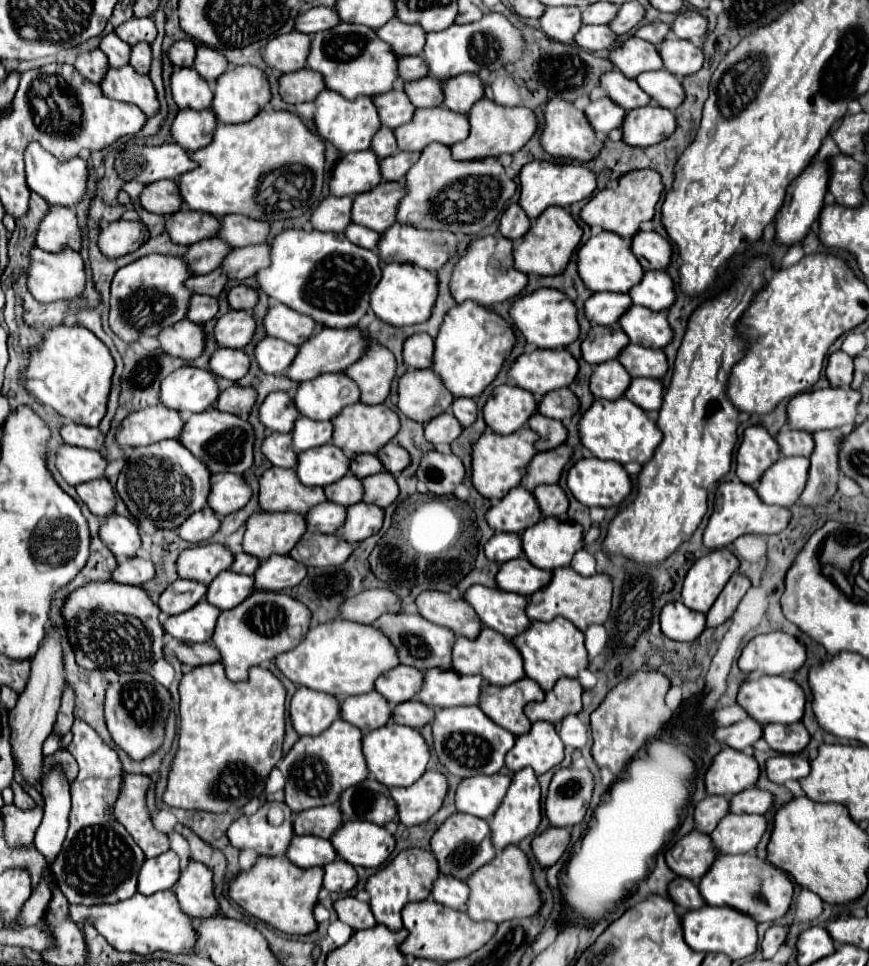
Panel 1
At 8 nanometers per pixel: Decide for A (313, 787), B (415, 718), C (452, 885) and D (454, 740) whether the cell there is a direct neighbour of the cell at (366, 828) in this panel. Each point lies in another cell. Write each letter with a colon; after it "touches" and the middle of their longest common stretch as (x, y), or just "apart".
A: apart
B: apart
C: apart
D: apart

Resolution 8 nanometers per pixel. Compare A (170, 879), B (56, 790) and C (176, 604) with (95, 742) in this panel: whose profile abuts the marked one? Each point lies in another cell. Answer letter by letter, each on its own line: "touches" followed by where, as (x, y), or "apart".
A: touches (138, 873)
B: touches (68, 824)
C: apart

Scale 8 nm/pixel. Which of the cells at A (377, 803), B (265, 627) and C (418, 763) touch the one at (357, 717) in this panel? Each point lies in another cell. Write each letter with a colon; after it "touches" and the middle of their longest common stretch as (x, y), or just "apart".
A: apart
B: apart
C: touches (377, 728)

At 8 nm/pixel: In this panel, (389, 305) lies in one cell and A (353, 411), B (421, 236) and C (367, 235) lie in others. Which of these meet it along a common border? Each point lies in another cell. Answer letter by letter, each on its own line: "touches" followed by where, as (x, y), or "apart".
A: apart
B: touches (410, 263)
C: apart

